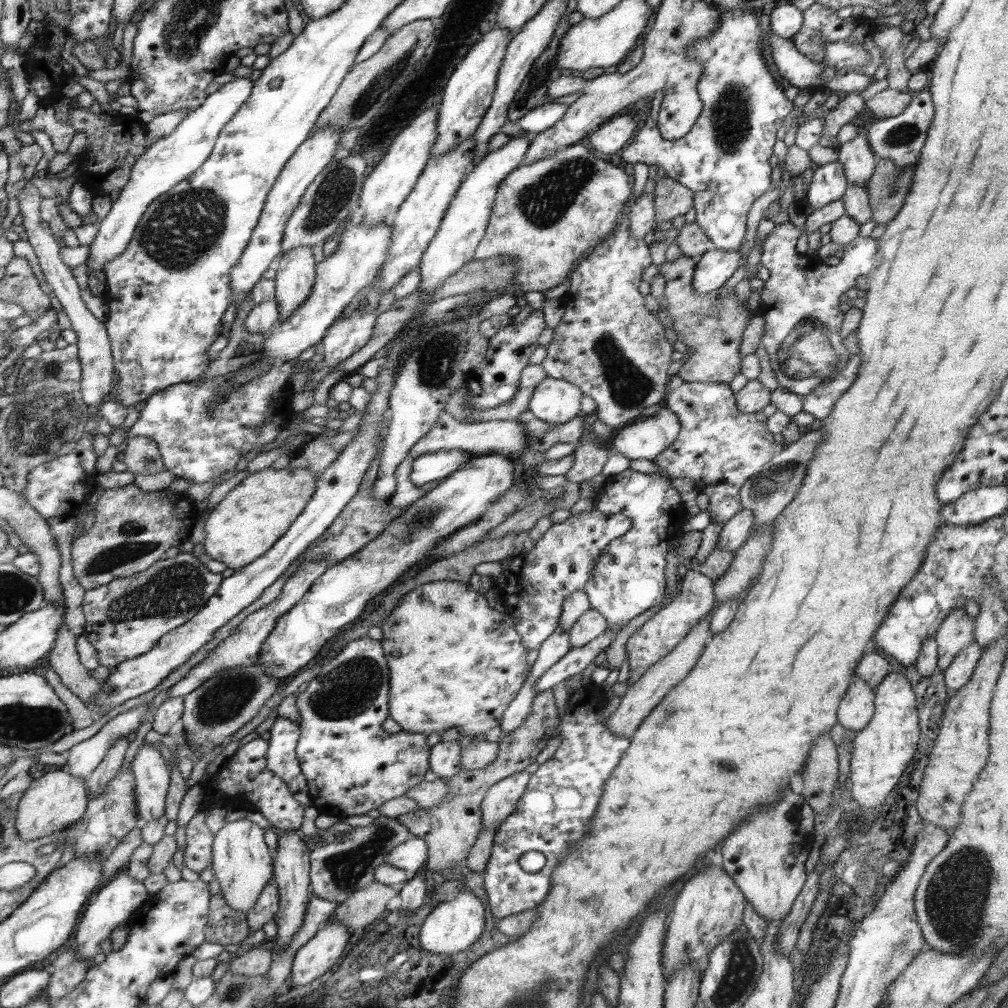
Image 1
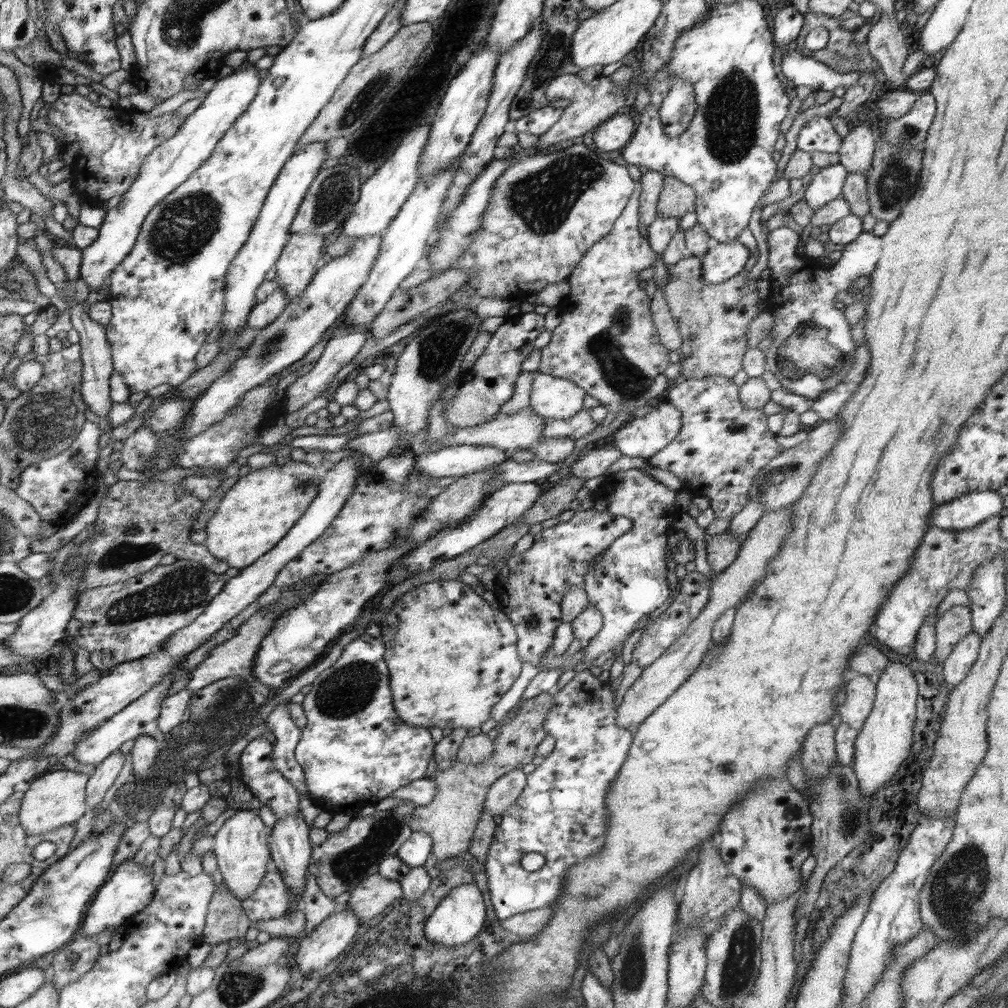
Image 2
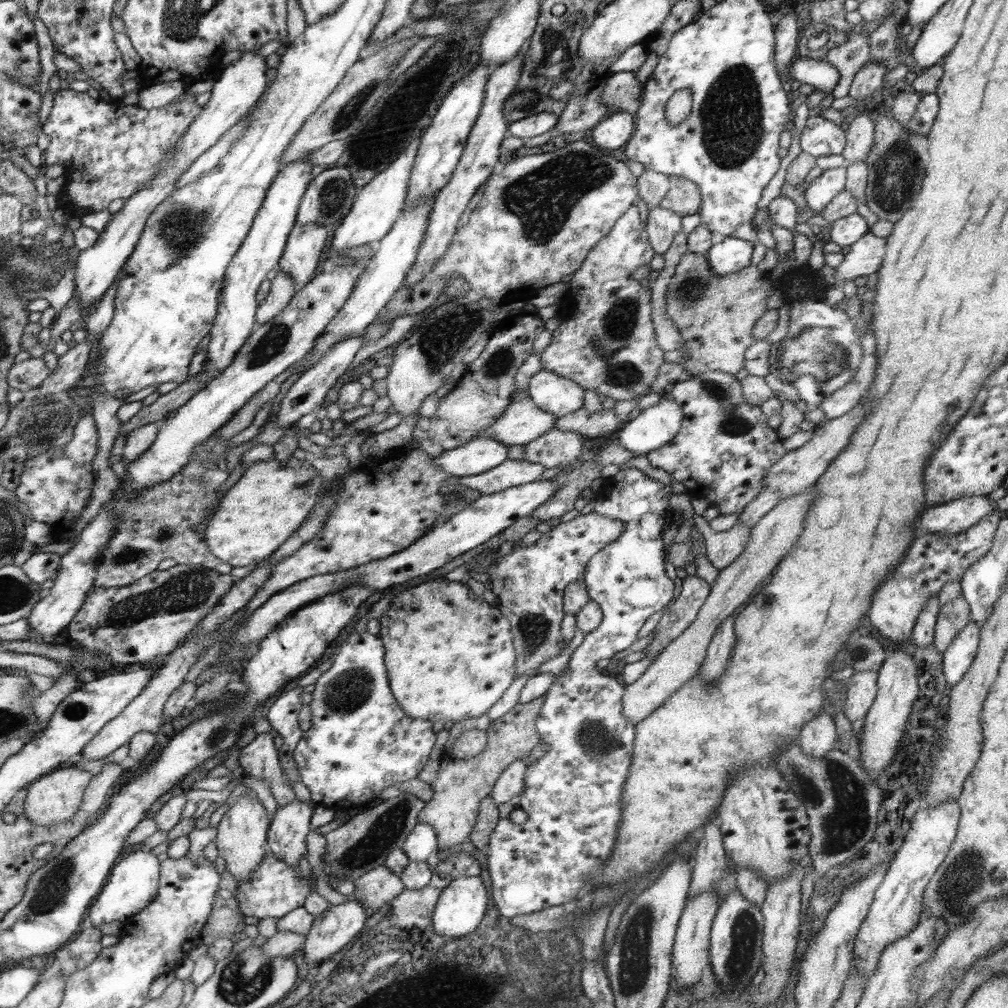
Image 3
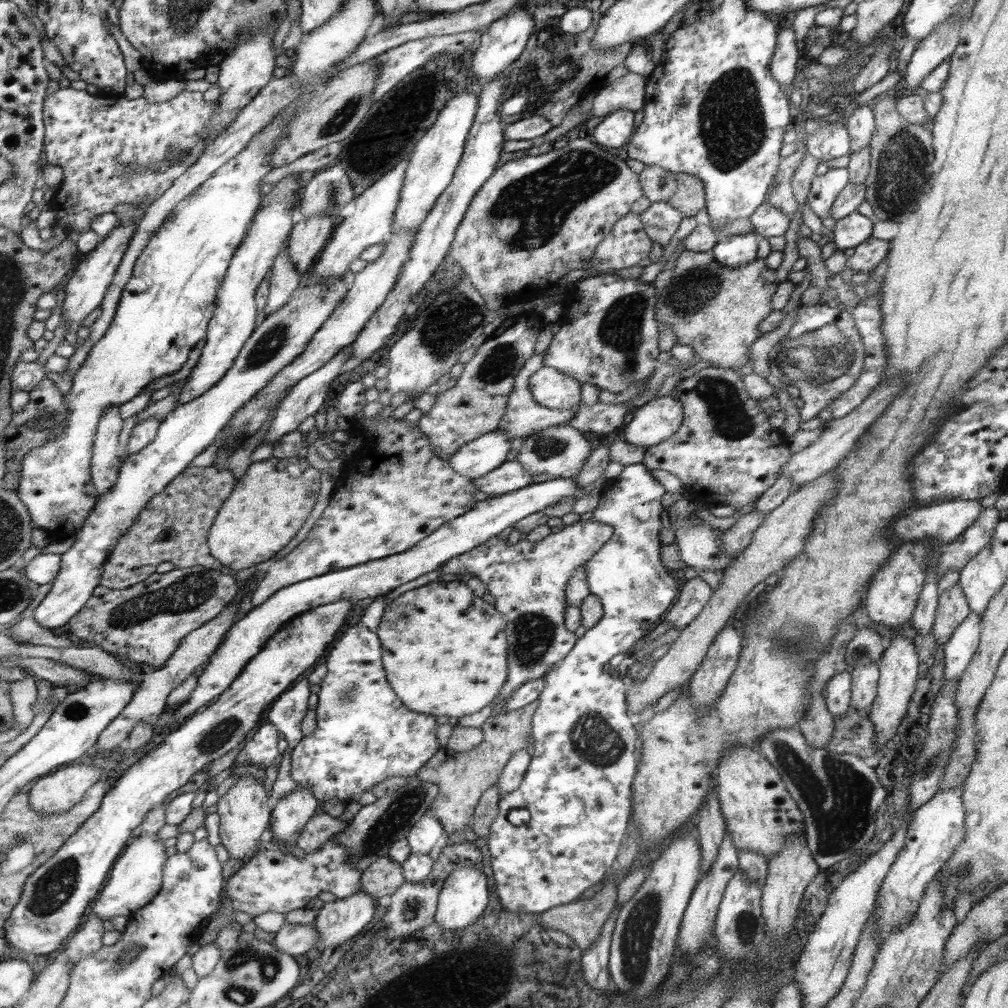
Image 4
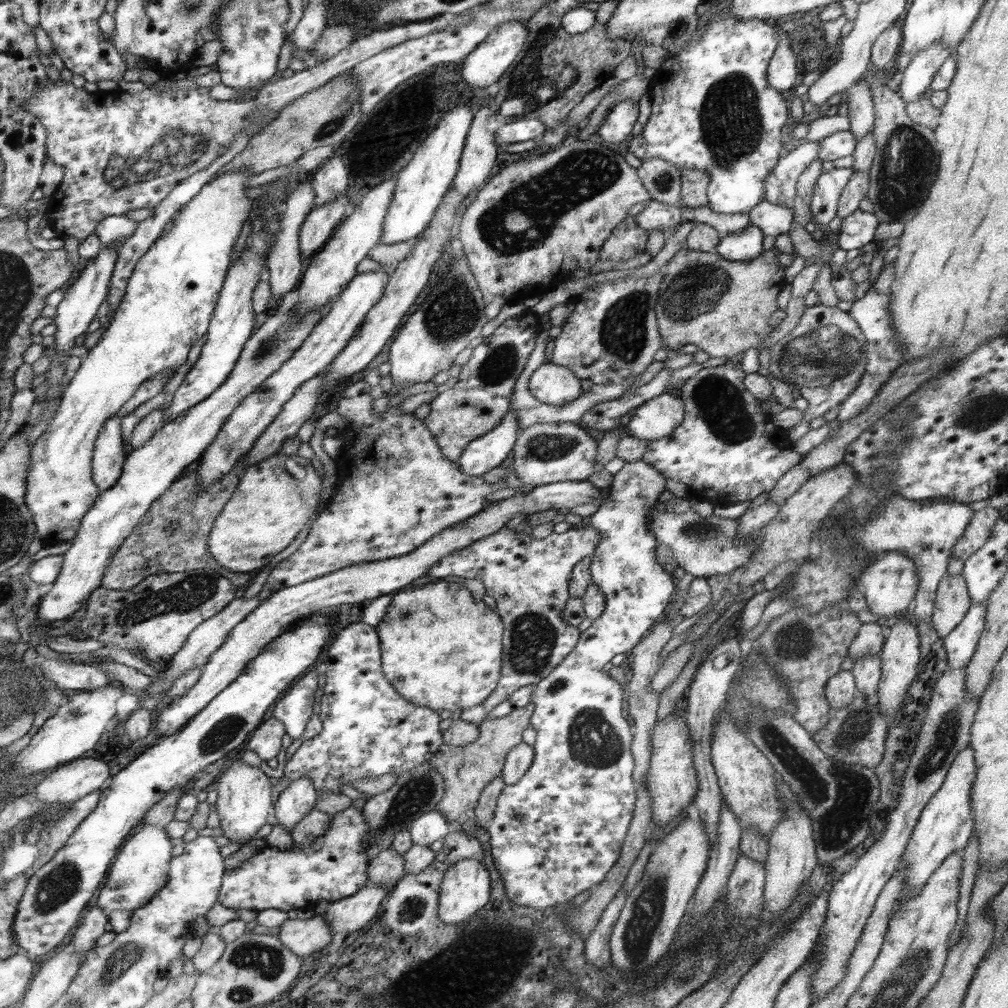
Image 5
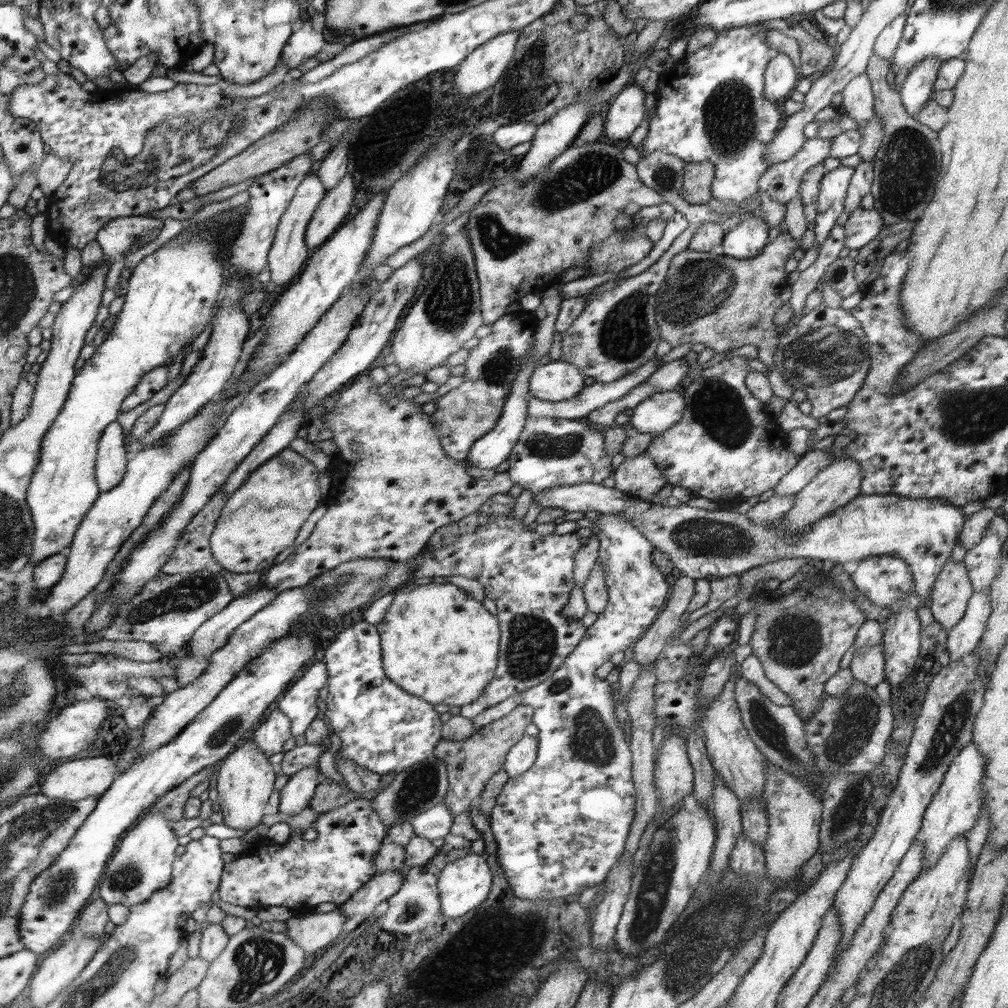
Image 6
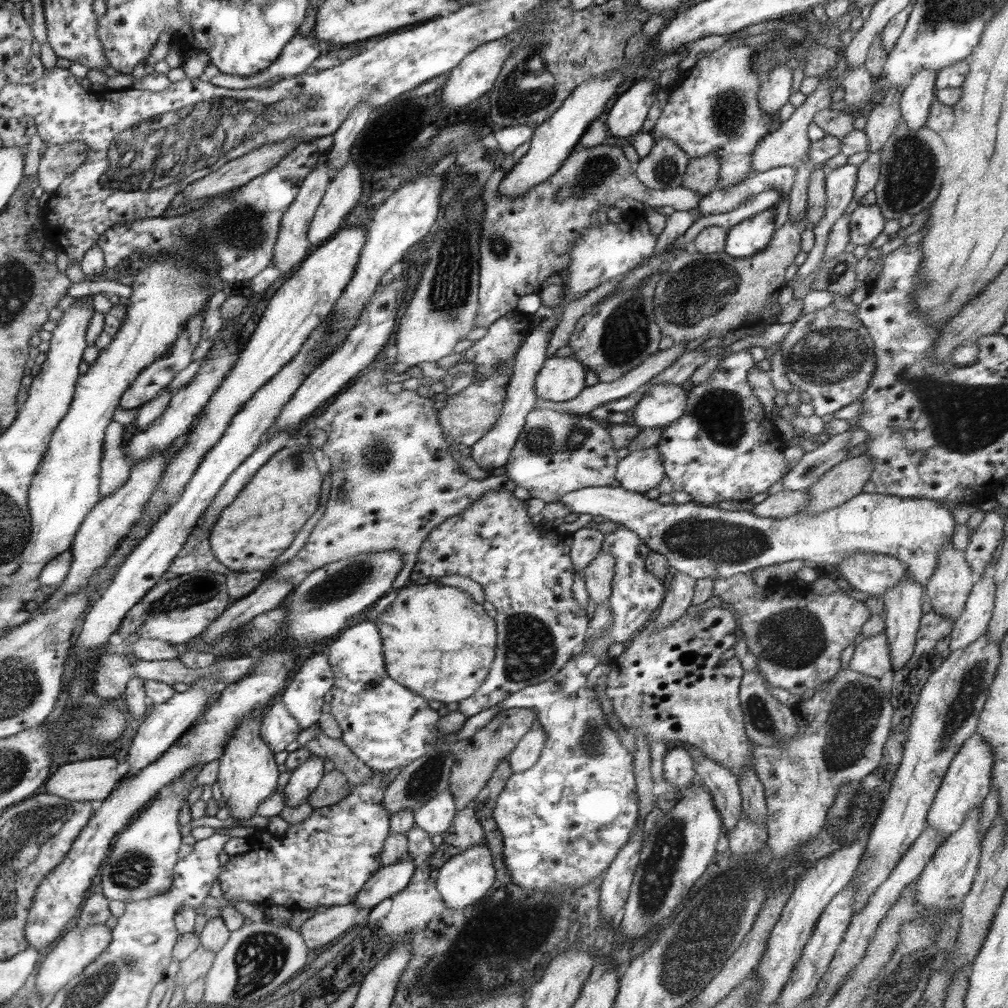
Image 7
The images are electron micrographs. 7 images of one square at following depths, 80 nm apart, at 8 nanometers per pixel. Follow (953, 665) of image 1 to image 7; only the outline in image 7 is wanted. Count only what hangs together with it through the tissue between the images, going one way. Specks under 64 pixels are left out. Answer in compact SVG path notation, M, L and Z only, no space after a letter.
M985 574L977 583L973 583L964 610L950 631L951 651L970 646L987 632L993 615L995 592L996 585L990 575Z

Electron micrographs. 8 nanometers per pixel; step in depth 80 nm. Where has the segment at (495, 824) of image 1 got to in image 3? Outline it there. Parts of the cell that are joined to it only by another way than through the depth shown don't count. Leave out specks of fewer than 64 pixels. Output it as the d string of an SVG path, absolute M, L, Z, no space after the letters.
M518 760L501 774L500 780L496 782L489 794L494 804L504 804L521 794L525 785L525 772L528 765L529 763L525 760Z

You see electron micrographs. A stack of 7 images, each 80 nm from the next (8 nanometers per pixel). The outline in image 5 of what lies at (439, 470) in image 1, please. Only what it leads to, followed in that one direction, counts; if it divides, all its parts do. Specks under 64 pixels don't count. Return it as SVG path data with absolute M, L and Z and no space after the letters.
M510 404L508 413L497 428L480 436L480 439L472 440L465 447L464 452L458 458L458 467L462 467L462 472L465 472L466 475L482 477L508 458L508 454L517 445L520 433L521 424L518 423L518 411Z

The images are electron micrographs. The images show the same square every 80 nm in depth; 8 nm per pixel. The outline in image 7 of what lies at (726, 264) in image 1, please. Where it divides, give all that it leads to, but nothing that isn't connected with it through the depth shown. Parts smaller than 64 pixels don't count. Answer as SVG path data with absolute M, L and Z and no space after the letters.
M777 208L747 218L727 231L725 251L734 258L748 258L763 251L772 240Z

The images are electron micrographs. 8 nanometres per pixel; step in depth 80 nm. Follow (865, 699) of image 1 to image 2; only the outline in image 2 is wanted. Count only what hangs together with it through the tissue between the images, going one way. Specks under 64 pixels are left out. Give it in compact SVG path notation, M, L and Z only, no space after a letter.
M853 674L846 684L846 700L837 707L841 722L848 723L854 730L860 732L865 725L875 701L875 683L864 674Z

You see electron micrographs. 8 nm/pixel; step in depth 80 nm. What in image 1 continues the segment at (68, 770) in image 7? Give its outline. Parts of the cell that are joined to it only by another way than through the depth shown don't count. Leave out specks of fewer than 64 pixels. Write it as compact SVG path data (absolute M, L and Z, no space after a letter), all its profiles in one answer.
M63 768L33 779L17 804L16 827L20 837L25 840L44 838L80 821L88 810L89 796L85 782L86 779Z

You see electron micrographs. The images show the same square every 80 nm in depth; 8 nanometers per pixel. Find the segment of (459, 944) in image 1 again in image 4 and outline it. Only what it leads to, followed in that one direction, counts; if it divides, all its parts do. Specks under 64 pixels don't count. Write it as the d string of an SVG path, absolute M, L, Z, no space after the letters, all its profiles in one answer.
M480 867L453 870L440 893L436 920L445 930L462 930L474 924L488 906L488 880Z

